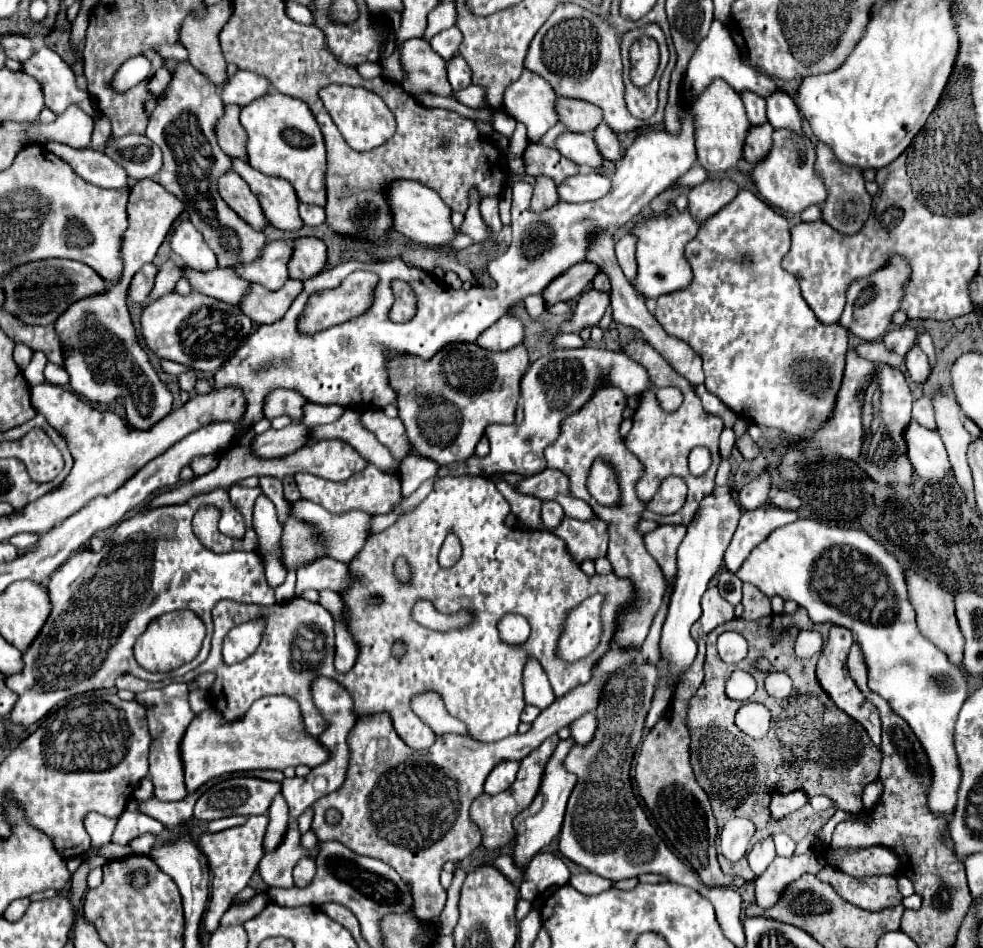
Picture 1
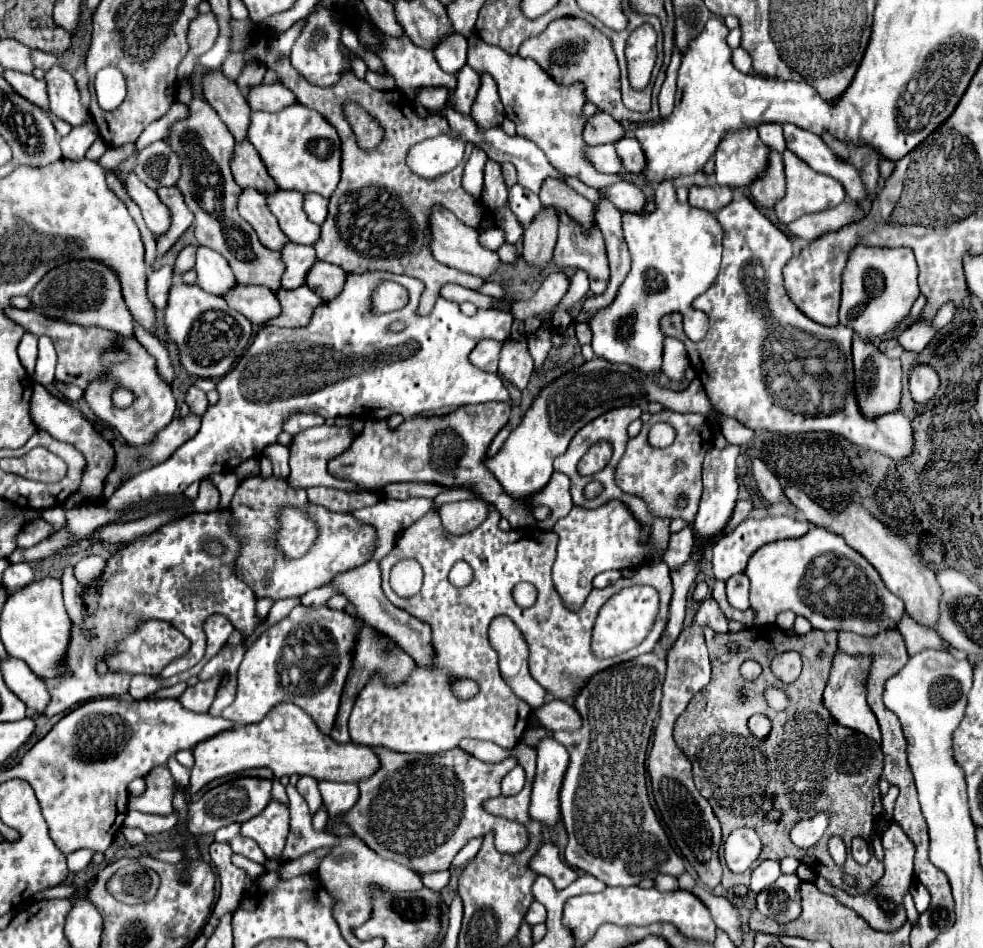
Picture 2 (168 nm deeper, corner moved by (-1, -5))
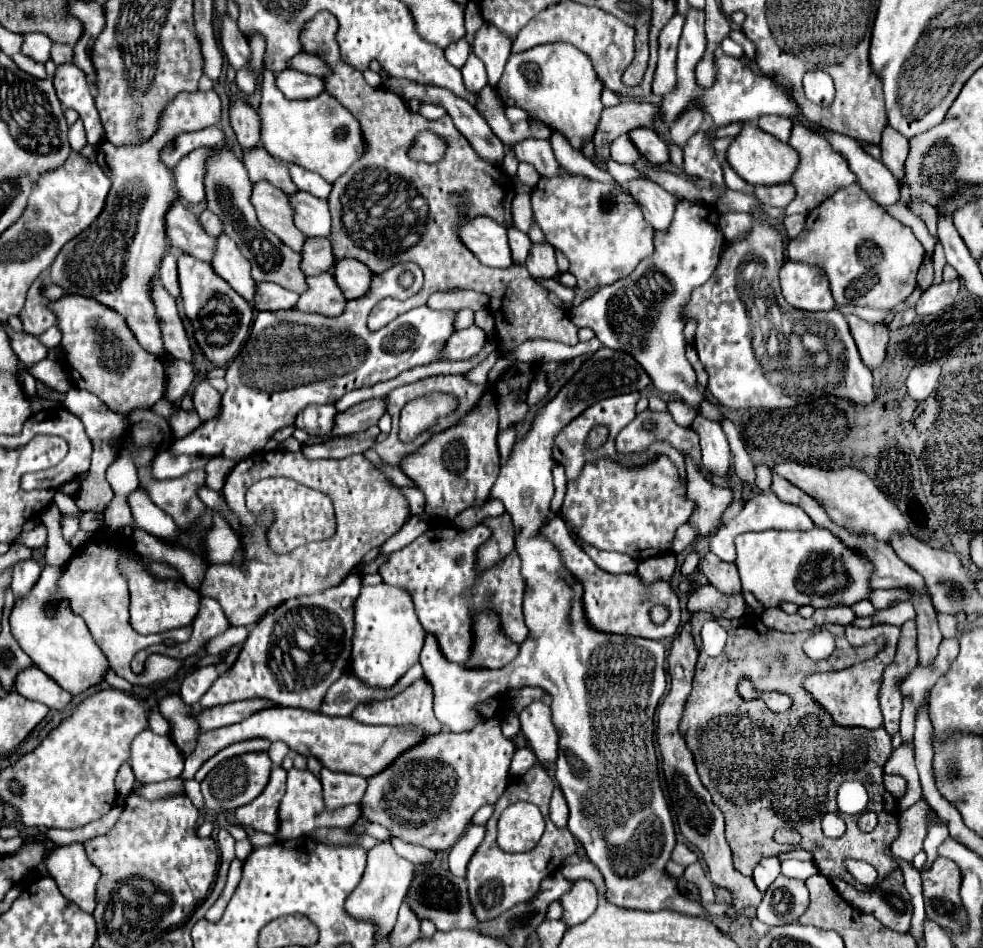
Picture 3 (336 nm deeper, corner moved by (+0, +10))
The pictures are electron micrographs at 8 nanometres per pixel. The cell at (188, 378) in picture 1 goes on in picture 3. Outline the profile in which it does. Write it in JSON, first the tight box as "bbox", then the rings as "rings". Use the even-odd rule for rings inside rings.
{"bbox":[193,381,221,421],"rings":[[[201,381],[195,387],[193,403],[195,403],[195,411],[201,417],[201,421],[209,421],[211,417],[215,417],[215,413],[219,413],[219,401],[221,401],[221,393],[215,391],[209,385],[209,381]]]}

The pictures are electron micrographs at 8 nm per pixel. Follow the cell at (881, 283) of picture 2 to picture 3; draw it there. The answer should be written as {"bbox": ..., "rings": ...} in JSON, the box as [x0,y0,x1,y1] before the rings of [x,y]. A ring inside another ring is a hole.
{"bbox":[785,185,925,311],"rings":[[[849,185],[839,189],[817,209],[807,213],[805,229],[793,241],[787,243],[785,251],[789,261],[807,263],[811,267],[821,269],[827,275],[837,305],[859,305],[859,307],[873,307],[881,311],[893,309],[913,293],[913,289],[917,287],[917,279],[915,279],[917,271],[925,259],[925,249],[913,235],[911,227],[891,217],[859,185]]]}

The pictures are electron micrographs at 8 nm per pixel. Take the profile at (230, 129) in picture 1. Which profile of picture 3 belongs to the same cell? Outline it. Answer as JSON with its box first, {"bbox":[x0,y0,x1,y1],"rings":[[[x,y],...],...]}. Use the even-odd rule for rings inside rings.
{"bbox":[245,147,297,193],"rings":[[[255,147],[251,151],[245,151],[245,169],[249,173],[249,179],[253,183],[257,181],[269,181],[271,185],[279,187],[285,193],[297,193],[287,167],[281,161],[275,161],[263,147]]]}

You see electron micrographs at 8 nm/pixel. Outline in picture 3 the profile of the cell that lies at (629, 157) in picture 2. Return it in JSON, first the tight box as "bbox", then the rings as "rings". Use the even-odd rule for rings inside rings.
{"bbox":[629,127,669,167],"rings":[[[639,127],[639,129],[633,129],[629,133],[629,137],[635,143],[635,147],[641,151],[641,155],[645,157],[645,161],[649,161],[651,165],[659,167],[665,161],[669,161],[667,139],[661,137],[659,133],[655,133],[655,129]]]}

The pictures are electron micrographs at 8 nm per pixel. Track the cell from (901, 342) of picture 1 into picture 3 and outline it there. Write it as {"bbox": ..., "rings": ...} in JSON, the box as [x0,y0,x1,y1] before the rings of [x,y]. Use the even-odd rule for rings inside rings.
{"bbox":[917,277,961,315],"rings":[[[961,277],[953,281],[941,281],[937,285],[931,285],[917,301],[917,315],[935,315],[947,305],[951,305],[959,293],[959,281]]]}

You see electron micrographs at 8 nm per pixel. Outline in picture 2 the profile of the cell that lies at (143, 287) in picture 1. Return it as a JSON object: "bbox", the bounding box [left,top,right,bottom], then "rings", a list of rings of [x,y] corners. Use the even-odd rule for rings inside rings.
{"bbox":[148,266,174,310],"rings":[[[162,266],[160,270],[154,270],[148,274],[148,300],[152,300],[154,308],[162,310],[166,306],[166,298],[168,298],[168,290],[172,286],[172,278],[174,278],[174,270],[172,266]]]}

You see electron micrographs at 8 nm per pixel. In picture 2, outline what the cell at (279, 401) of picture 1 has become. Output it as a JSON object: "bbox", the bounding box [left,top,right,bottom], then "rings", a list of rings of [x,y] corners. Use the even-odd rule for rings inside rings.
{"bbox":[284,412,324,436],"rings":[[[292,412],[292,416],[288,416],[288,420],[284,420],[284,432],[288,432],[288,434],[294,436],[296,432],[302,432],[306,428],[320,426],[320,424],[324,424],[322,416],[306,414],[306,412]]]}

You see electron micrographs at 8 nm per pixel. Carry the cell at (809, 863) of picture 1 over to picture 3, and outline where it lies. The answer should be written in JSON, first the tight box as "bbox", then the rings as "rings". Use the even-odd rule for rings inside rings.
{"bbox":[757,875,809,925],"rings":[[[779,875],[767,889],[761,905],[757,907],[757,919],[767,925],[797,923],[809,905],[809,891],[803,881]]]}

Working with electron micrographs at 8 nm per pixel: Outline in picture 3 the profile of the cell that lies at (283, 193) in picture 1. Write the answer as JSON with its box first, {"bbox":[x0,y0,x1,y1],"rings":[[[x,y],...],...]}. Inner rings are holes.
{"bbox":[291,191,331,237],"rings":[[[299,191],[291,195],[295,209],[295,225],[305,237],[329,237],[331,235],[331,213],[325,199],[317,199],[311,193]]]}

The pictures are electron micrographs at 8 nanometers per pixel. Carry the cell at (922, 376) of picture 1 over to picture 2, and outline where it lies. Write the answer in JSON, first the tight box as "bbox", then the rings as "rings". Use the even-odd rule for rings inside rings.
{"bbox":[910,364,938,402],"rings":[[[918,364],[910,376],[910,392],[916,402],[928,402],[938,390],[938,374],[928,364]]]}

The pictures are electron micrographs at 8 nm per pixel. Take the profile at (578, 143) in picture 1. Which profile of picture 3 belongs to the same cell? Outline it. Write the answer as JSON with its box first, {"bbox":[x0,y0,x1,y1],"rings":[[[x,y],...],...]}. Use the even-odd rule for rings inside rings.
{"bbox":[611,135,641,165],"rings":[[[623,135],[611,143],[611,159],[617,163],[631,163],[633,165],[633,163],[639,163],[641,153],[629,141],[629,135]]]}

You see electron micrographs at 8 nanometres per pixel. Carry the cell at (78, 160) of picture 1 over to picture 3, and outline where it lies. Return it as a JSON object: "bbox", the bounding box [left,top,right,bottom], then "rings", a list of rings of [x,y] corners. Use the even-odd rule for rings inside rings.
{"bbox":[165,201,215,261],"rings":[[[181,201],[169,209],[165,223],[167,237],[175,249],[185,251],[201,261],[211,261],[215,253],[215,235],[207,235],[199,219]]]}

